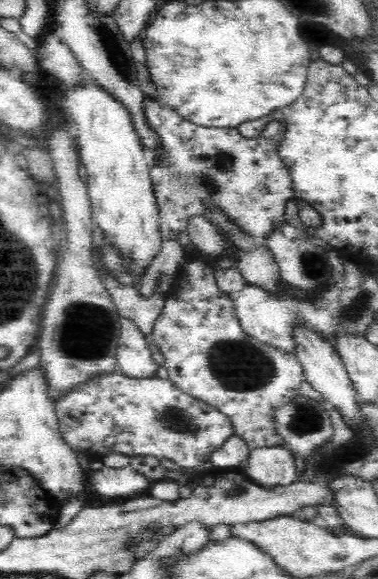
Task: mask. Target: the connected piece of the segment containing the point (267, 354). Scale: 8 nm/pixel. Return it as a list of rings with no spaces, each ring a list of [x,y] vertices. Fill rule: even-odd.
[[[200,258],[190,262],[186,261],[184,267],[176,271],[176,274],[173,277],[175,278],[175,281],[165,294],[166,305],[164,305],[160,317],[154,321],[151,341],[151,343],[156,345],[165,357],[164,365],[168,371],[169,381],[172,381],[172,384],[176,385],[176,387],[186,393],[186,395],[192,396],[192,398],[200,400],[200,402],[208,404],[208,406],[212,408],[216,408],[216,410],[222,412],[222,414],[226,414],[227,419],[230,420],[231,427],[234,428],[235,435],[244,439],[252,450],[261,447],[282,446],[283,439],[278,435],[278,431],[276,431],[276,426],[274,425],[273,420],[274,414],[282,404],[287,404],[291,399],[294,399],[296,395],[300,394],[300,383],[306,381],[300,360],[297,358],[295,353],[285,353],[285,350],[274,349],[272,345],[266,345],[264,341],[258,341],[253,337],[249,337],[245,330],[241,328],[239,319],[235,312],[235,303],[230,294],[220,291],[220,288],[216,283],[215,267],[210,267],[206,263],[202,262]]]

